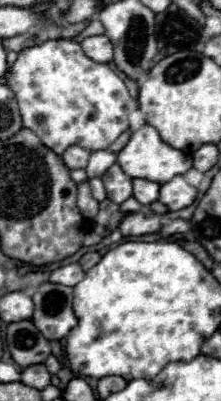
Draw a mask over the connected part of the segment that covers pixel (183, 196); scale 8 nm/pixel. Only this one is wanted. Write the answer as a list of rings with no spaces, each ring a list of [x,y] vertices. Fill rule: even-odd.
[[[182,175],[174,177],[172,181],[160,187],[160,203],[168,207],[168,211],[180,211],[192,205],[196,199],[196,187],[192,187]]]

